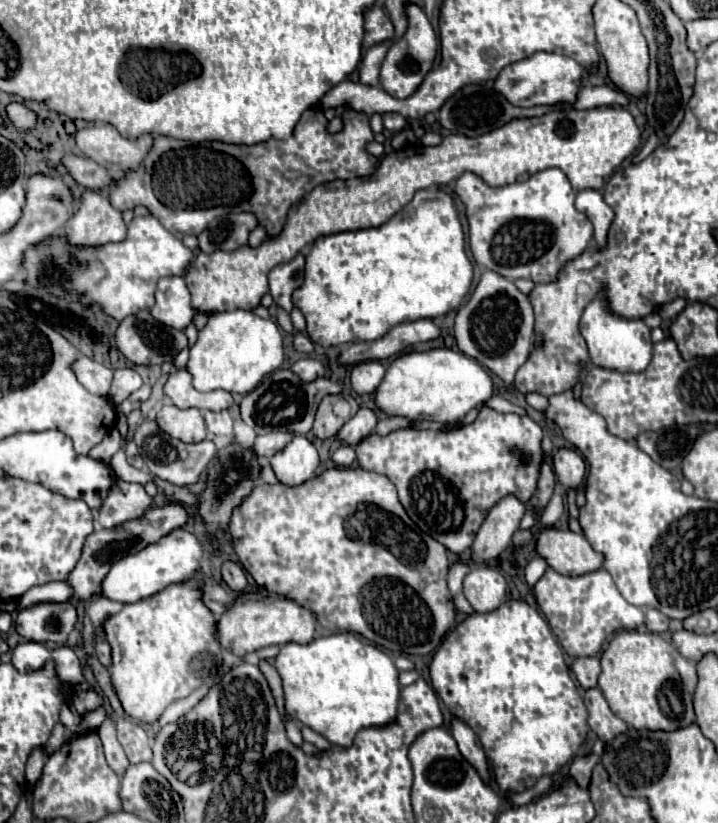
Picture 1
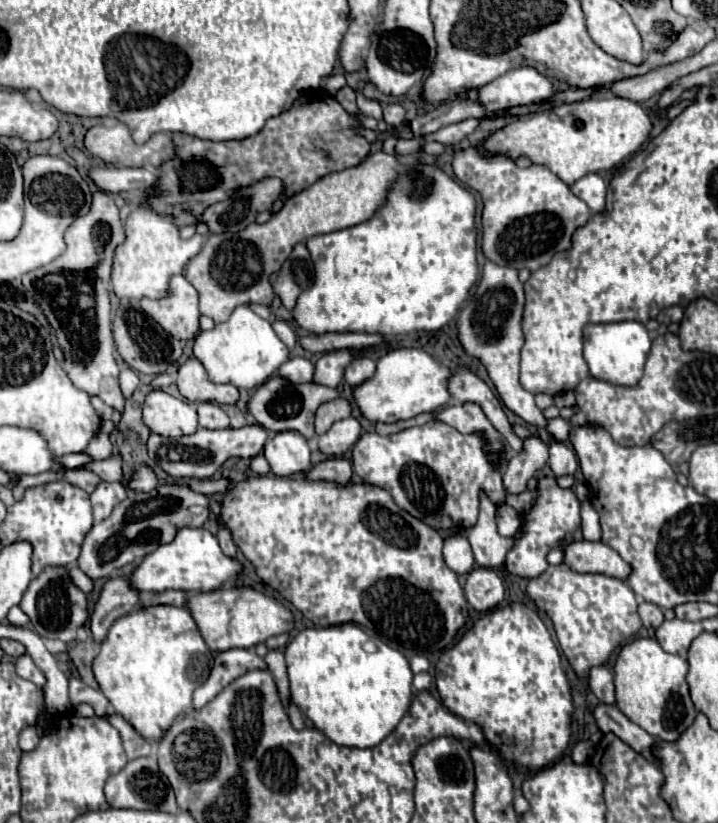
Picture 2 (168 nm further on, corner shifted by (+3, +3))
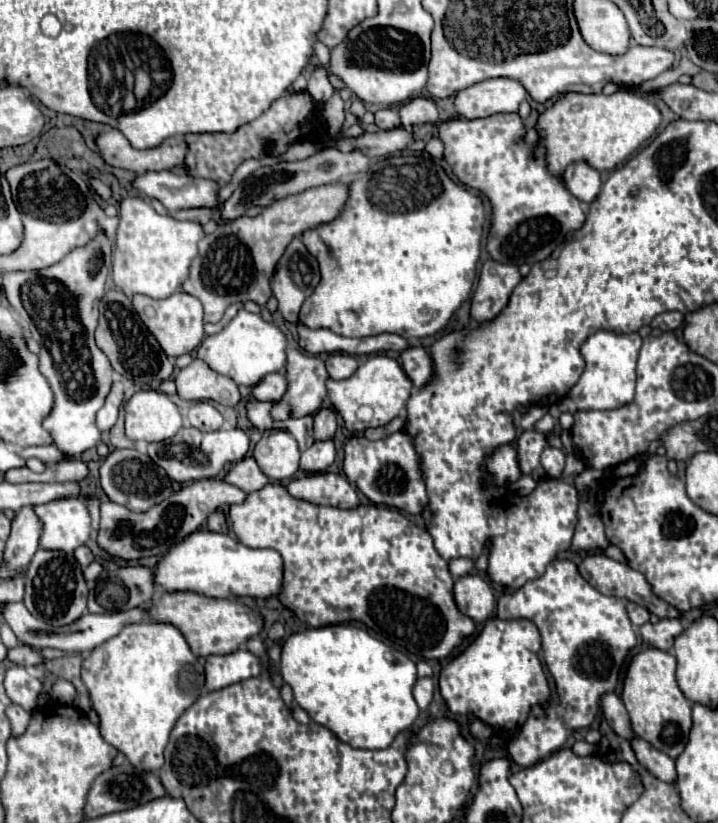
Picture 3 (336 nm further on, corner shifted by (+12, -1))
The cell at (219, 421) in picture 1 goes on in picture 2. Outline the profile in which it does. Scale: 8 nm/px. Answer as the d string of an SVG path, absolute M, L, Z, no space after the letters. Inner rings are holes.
M217 403L199 405L199 425L205 429L227 429L229 417Z

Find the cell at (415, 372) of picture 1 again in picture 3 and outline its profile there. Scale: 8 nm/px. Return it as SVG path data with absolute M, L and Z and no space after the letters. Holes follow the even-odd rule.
M374 355L366 363L362 363L350 379L344 379L344 381L328 379L326 389L328 389L328 397L332 401L332 407L342 415L346 429L352 431L352 433L362 433L368 427L388 425L394 417L398 417L398 413L406 407L412 383L404 375L398 359L392 359L392 357L386 357L386 355ZM364 405L370 407L372 413L374 413L372 419L366 421L366 423L356 417L358 409L364 407Z

